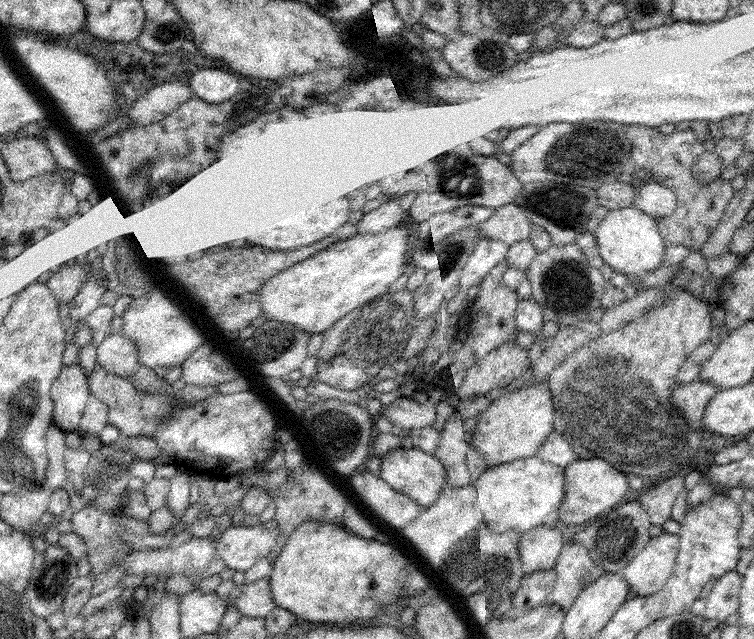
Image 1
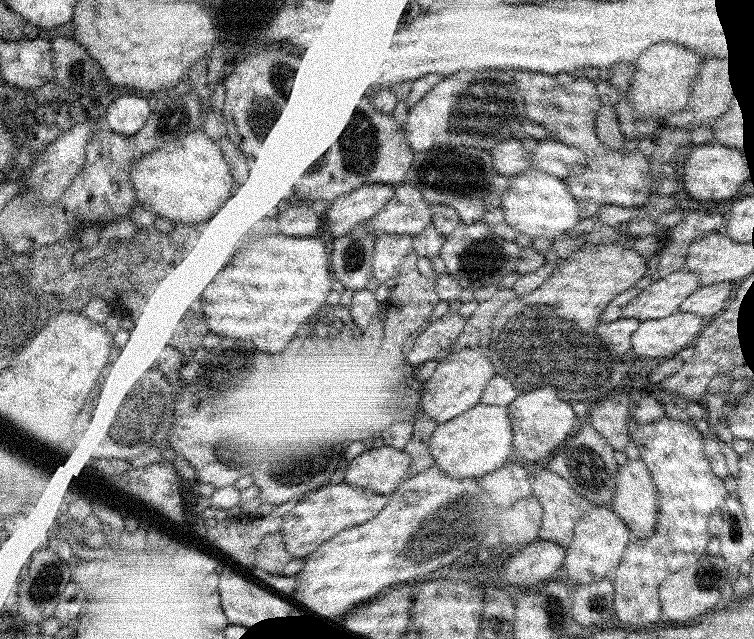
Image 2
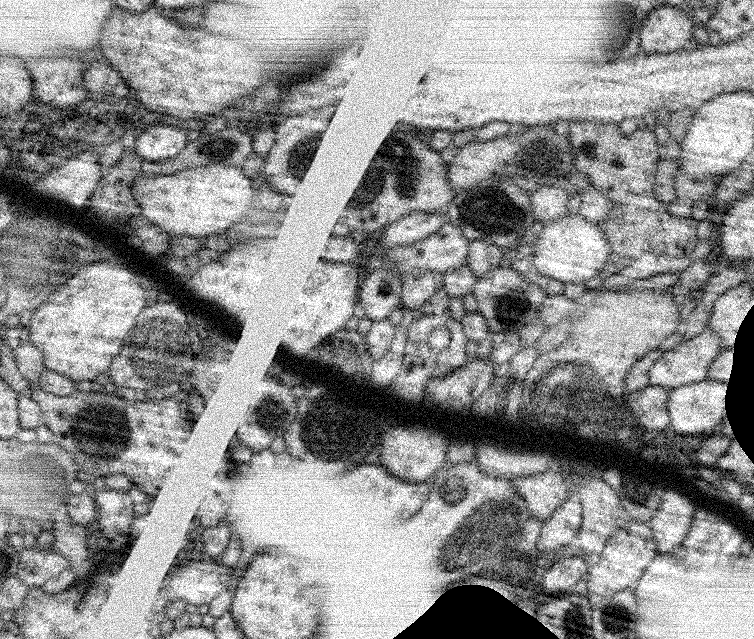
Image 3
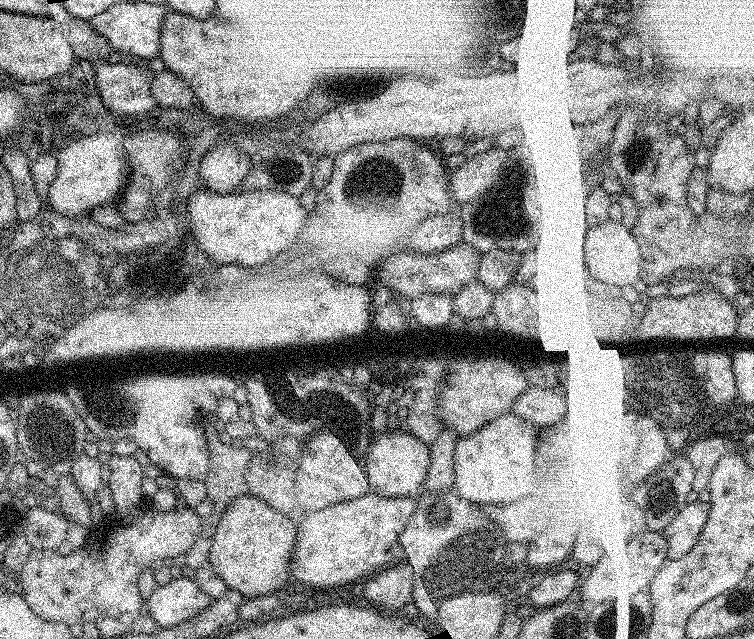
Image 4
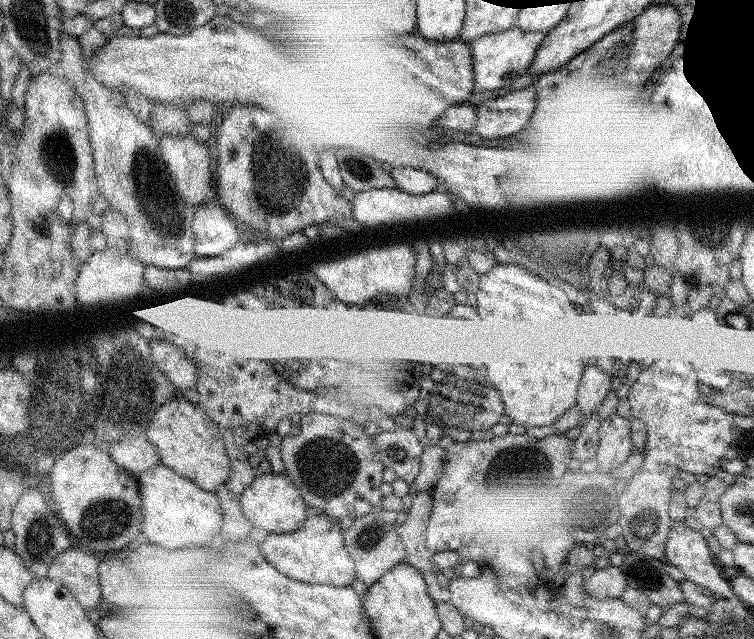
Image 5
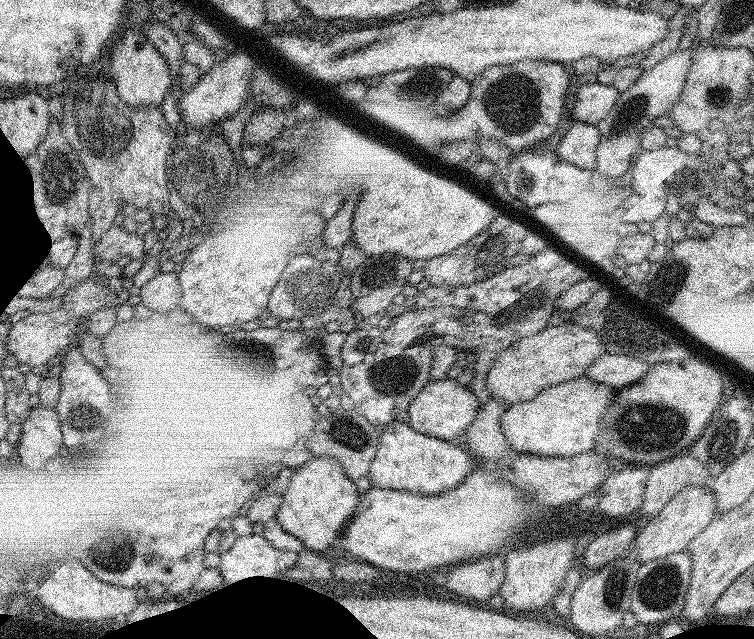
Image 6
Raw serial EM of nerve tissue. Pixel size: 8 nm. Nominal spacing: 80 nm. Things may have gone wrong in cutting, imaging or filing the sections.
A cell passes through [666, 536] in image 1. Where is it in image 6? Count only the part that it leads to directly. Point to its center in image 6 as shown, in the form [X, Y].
[738, 481]

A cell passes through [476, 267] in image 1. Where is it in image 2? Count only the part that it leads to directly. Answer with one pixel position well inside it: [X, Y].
[389, 250]

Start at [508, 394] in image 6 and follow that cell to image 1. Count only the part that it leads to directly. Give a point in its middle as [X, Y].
[515, 428]

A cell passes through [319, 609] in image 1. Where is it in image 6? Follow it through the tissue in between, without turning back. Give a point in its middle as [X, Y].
[321, 494]

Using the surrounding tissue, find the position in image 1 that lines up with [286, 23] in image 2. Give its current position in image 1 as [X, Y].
[429, 86]

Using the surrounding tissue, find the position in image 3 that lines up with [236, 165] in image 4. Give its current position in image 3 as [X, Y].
[174, 147]

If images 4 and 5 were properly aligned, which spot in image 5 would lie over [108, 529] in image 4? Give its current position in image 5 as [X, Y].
[532, 594]

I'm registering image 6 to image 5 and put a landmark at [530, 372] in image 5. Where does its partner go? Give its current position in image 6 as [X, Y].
[235, 278]

